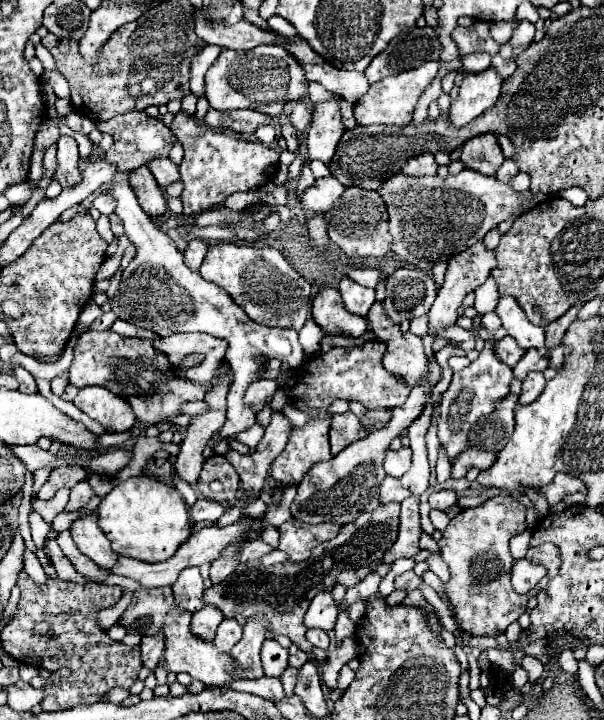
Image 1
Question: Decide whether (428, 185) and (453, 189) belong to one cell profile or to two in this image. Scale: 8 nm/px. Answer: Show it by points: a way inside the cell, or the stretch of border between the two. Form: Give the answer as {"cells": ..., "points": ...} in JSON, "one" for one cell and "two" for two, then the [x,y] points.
{"cells":"one","points":[[440,184]]}

